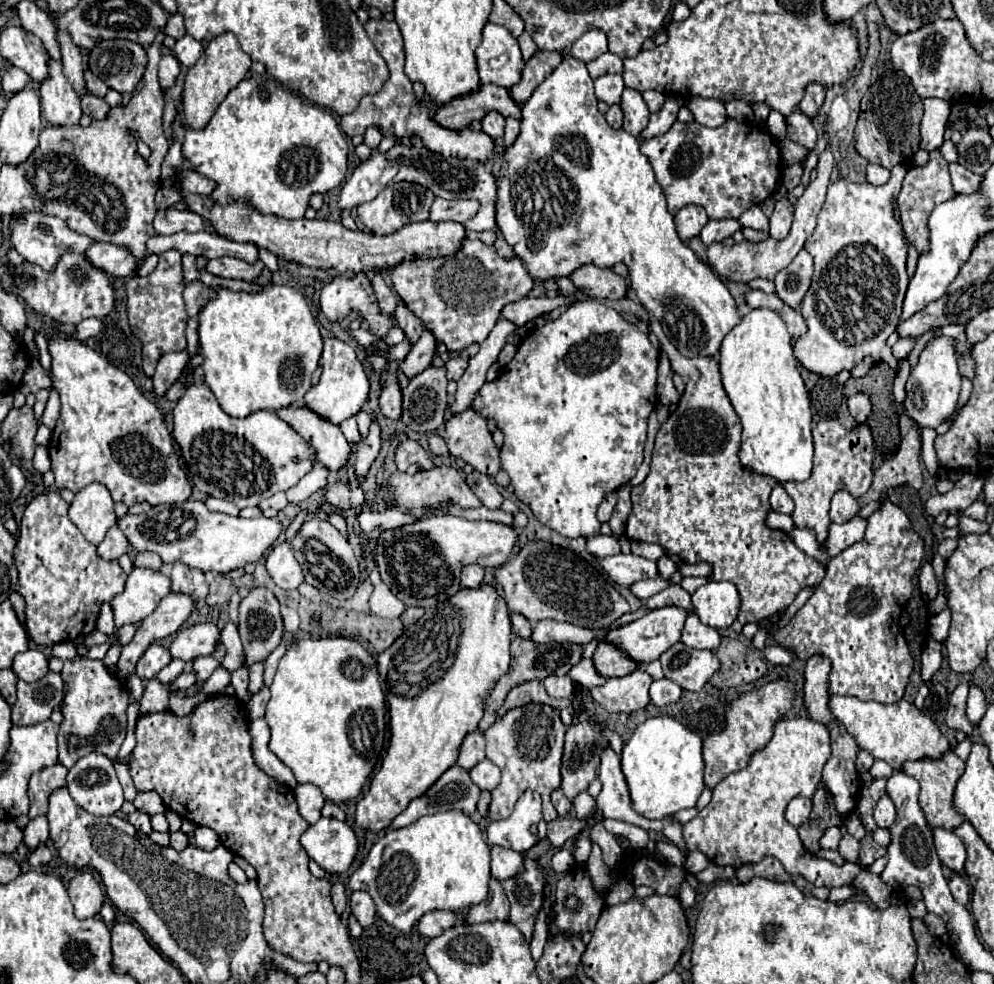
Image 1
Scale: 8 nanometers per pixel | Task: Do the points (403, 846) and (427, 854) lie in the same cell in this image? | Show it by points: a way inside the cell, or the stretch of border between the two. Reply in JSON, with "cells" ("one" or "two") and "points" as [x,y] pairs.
{"cells":"one","points":[[415,848]]}

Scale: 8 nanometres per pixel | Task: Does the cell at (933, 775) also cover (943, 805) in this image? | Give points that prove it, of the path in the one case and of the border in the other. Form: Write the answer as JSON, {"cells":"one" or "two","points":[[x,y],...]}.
{"cells":"one","points":[[936,804]]}

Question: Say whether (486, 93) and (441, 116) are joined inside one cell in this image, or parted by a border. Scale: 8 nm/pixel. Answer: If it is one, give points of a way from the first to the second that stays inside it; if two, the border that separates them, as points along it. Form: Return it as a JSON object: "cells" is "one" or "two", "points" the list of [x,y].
{"cells":"one","points":[[463,103]]}

